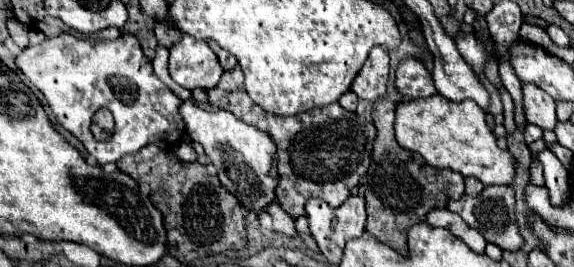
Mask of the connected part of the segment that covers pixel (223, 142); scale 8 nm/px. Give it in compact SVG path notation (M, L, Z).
M194 99L182 103L180 115L186 121L186 129L192 141L202 143L206 155L216 167L218 179L242 203L244 209L262 213L272 201L276 201L278 177L270 177L270 173L278 155L276 155L276 143L268 133L240 121L230 111L218 109L210 103L198 103Z

